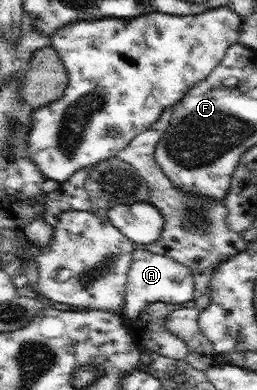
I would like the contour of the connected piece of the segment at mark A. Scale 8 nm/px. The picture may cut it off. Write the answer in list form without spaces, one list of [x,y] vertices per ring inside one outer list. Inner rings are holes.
[[[140,246],[133,250],[131,267],[127,274],[127,289],[123,308],[118,312],[128,326],[152,303],[187,305],[193,301],[194,281],[192,271],[168,256],[150,252]]]

